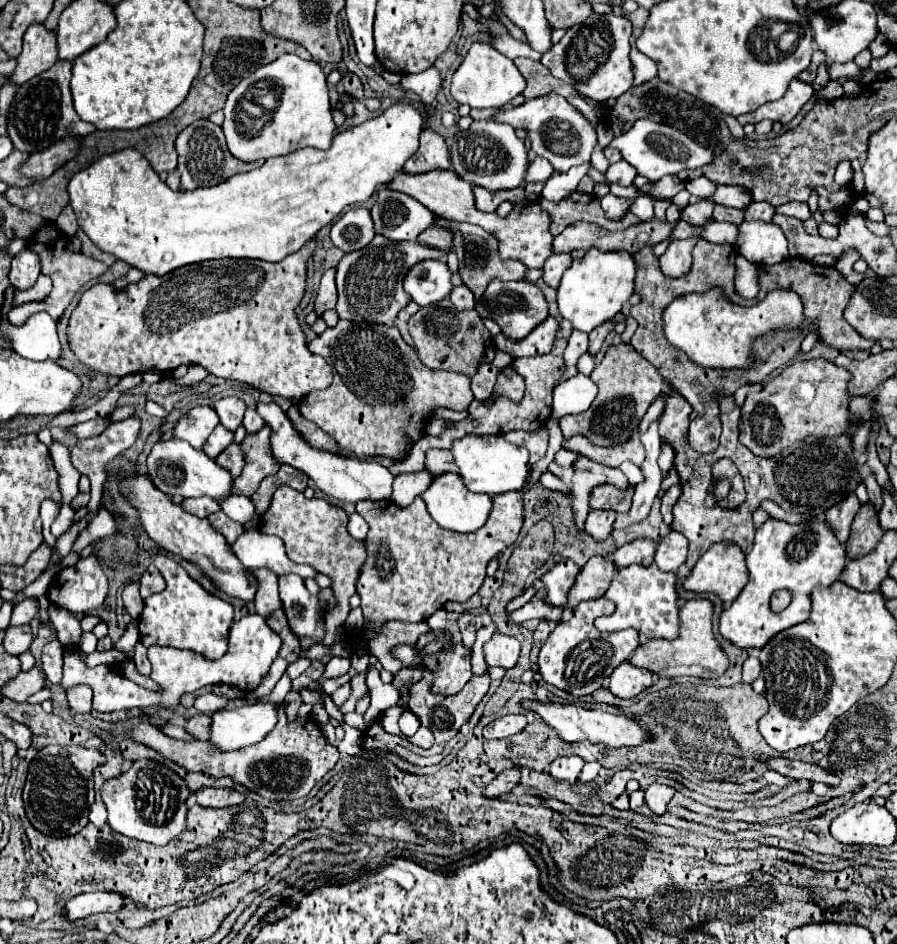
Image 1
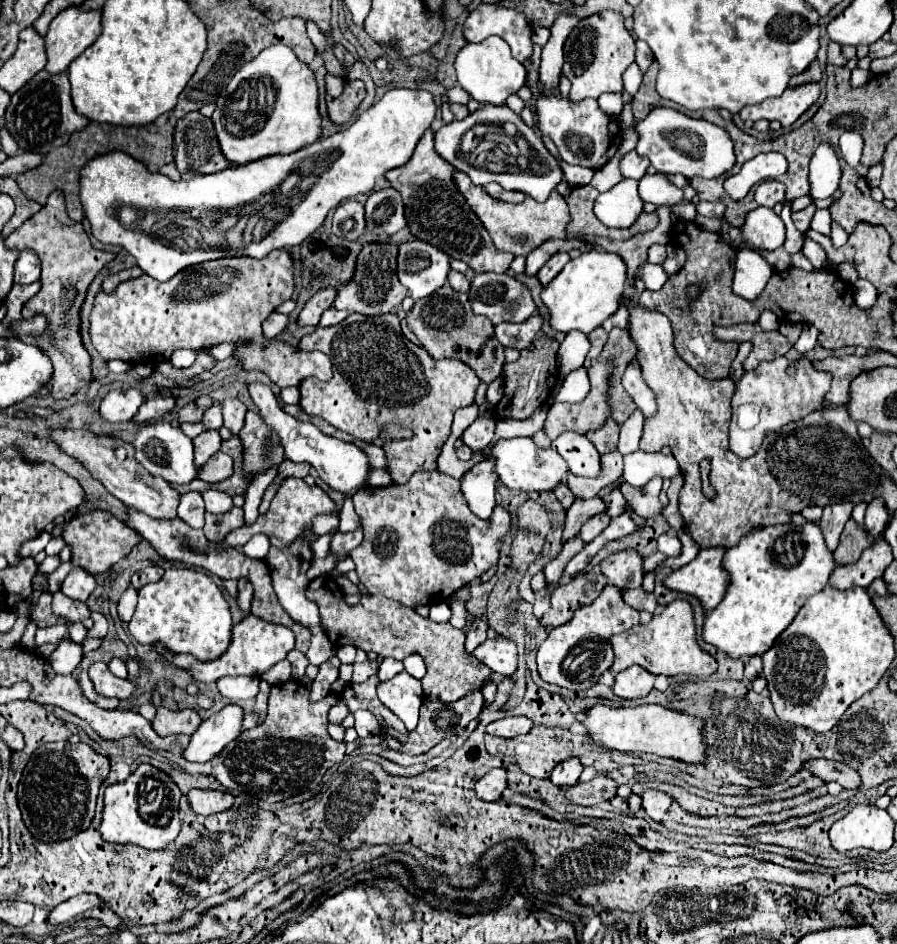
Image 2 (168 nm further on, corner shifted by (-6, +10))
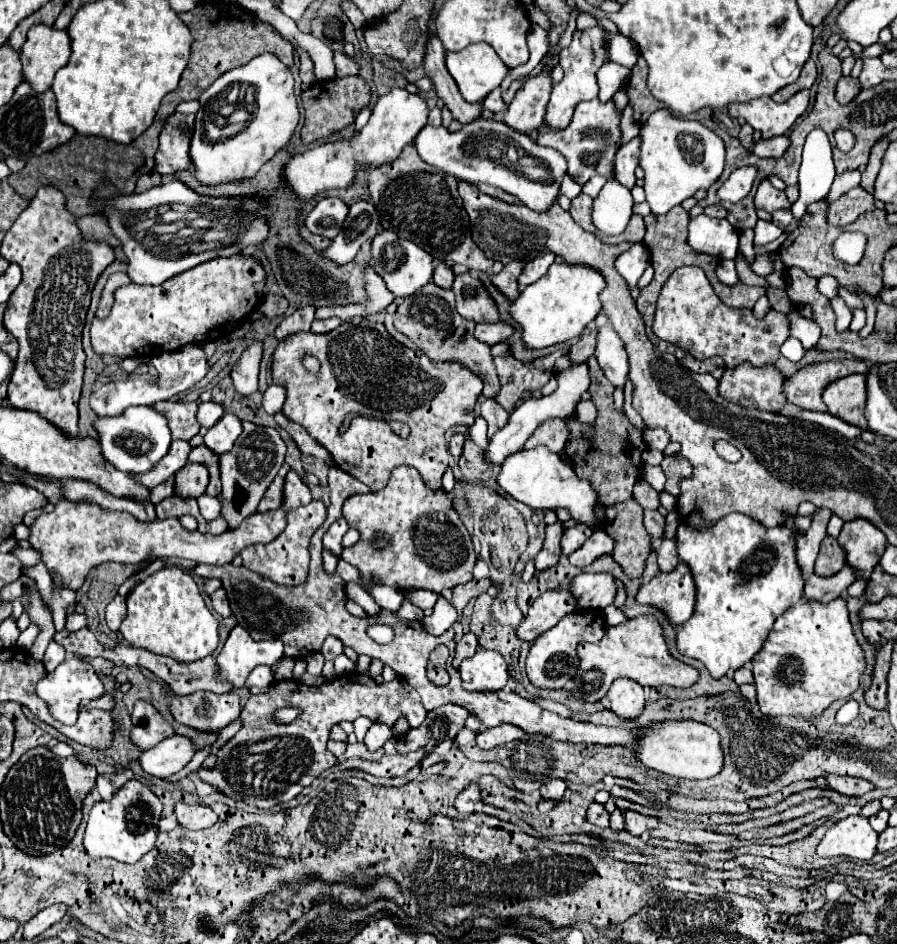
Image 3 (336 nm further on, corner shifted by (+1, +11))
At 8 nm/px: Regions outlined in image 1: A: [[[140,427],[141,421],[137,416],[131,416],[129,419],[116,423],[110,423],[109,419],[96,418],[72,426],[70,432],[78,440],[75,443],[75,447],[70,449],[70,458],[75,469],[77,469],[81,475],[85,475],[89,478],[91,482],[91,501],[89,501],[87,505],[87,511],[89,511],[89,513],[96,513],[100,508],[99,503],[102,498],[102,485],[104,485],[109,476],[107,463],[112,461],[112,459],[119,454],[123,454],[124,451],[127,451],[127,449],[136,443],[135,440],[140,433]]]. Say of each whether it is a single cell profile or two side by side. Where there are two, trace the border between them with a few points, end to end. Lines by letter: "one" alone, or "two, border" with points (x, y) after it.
A: two, border (110, 423), (99, 434), (78, 440)

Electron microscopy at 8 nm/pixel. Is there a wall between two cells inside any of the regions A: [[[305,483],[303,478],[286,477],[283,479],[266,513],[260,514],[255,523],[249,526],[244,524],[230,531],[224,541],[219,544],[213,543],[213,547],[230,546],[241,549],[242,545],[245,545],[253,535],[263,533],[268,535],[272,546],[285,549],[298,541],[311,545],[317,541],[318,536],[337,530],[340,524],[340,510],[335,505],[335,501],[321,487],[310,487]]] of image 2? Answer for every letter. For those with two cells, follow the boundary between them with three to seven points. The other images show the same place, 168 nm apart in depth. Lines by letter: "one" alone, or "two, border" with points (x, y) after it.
A: two, border (339, 516), (330, 513), (320, 514), (311, 523), (312, 530), (318, 535)

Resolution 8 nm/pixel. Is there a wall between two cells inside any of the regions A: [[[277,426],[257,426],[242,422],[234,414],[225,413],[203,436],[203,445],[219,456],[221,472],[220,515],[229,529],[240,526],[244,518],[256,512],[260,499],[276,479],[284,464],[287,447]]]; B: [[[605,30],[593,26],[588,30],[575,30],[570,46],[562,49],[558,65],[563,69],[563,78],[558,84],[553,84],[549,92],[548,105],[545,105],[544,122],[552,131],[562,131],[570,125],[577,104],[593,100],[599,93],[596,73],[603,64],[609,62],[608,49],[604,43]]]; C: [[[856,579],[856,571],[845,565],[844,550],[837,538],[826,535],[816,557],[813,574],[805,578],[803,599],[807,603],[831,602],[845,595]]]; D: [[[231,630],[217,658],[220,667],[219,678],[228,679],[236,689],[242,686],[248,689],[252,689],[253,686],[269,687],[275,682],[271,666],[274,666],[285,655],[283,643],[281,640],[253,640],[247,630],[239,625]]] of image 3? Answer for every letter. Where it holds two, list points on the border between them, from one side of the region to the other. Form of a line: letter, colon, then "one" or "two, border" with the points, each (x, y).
A: two, border (243, 423), (241, 432), (232, 447), (219, 456)
B: one
C: two, border (844, 564), (833, 575), (820, 576), (813, 573)
D: two, border (270, 667), (263, 664), (257, 666), (247, 676), (243, 683), (244, 685)

